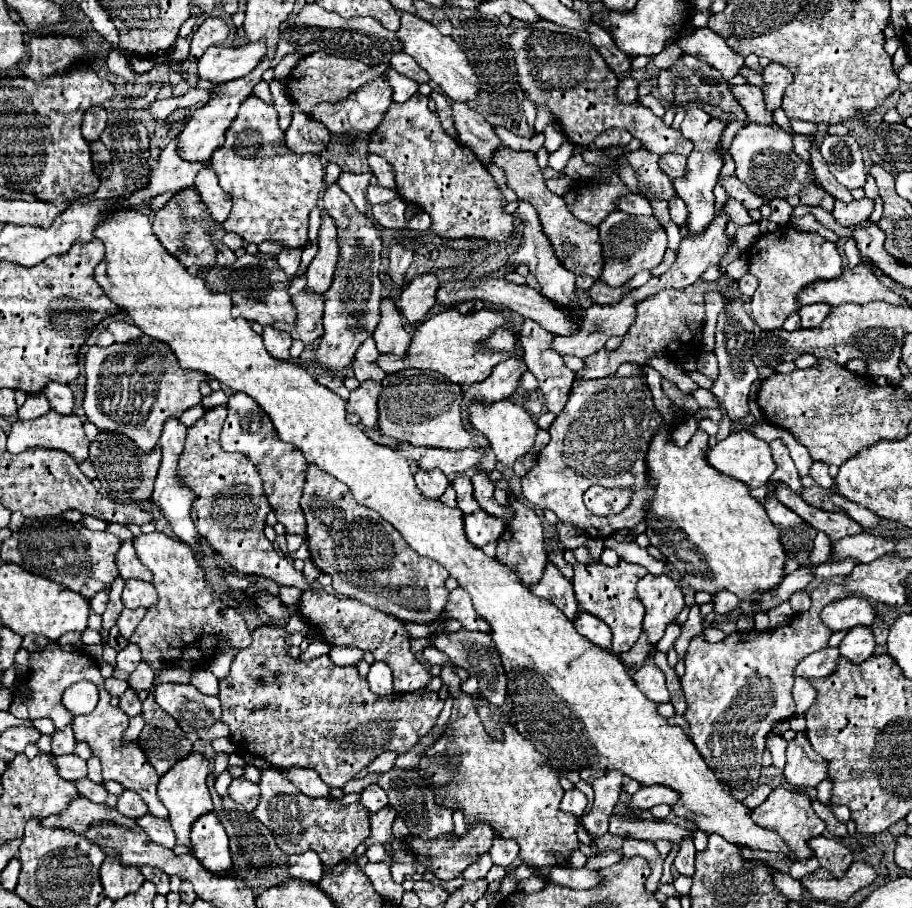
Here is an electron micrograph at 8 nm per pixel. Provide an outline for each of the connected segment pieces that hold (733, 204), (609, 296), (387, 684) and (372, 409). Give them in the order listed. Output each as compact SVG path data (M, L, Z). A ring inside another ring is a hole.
M729 198L727 204L725 204L725 212L729 214L729 224L727 224L727 236L733 238L733 234L741 228L741 226L747 226L747 224L755 224L755 220L749 216L749 212L743 208L743 204L739 204L737 200Z
M595 282L593 286L591 286L591 290L589 290L589 298L595 302L595 304L617 304L623 296L627 296L627 294L631 294L633 290L627 286L627 284L623 284L623 286L619 286L619 288L611 288L611 286L607 286L607 284L603 284L603 282Z
M373 662L367 680L369 680L371 692L375 692L379 696L387 696L393 692L393 676L391 676L391 668L387 664Z
M367 380L361 382L359 388L351 390L349 400L345 402L345 410L349 414L359 414L361 422L367 428L375 428L377 426L377 396L379 396L381 384Z

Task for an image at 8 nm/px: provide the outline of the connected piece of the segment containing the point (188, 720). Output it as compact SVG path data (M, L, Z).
M159 684L155 688L157 704L175 718L175 722L183 728L183 732L197 732L203 740L215 740L221 736L229 736L229 728L221 722L221 704L217 696L201 694L193 684Z

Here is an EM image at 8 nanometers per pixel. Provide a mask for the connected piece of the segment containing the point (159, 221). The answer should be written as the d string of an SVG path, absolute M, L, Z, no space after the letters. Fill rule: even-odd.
M183 188L181 192L173 194L173 198L155 214L153 232L163 244L163 248L171 256L175 256L183 266L197 266L197 268L215 266L215 256L217 256L217 246L213 244L215 240L231 248L233 252L239 250L239 246L243 246L241 236L223 232L221 224L215 224L215 220L211 220L211 214L207 212L207 204L203 204L195 188ZM207 228L215 228L215 230L209 232Z

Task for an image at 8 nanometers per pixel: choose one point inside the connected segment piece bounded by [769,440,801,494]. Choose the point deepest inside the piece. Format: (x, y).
(786, 472)

